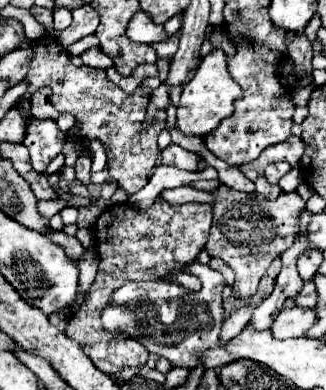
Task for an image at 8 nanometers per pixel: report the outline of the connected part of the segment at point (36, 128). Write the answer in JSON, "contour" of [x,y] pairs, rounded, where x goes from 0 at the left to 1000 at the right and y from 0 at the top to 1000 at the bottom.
{"contour":[[[89,303],[77,323],[71,374],[95,395],[95,426],[113,441],[138,441],[144,421],[187,390],[206,364],[206,344],[181,333],[169,308]]]}

